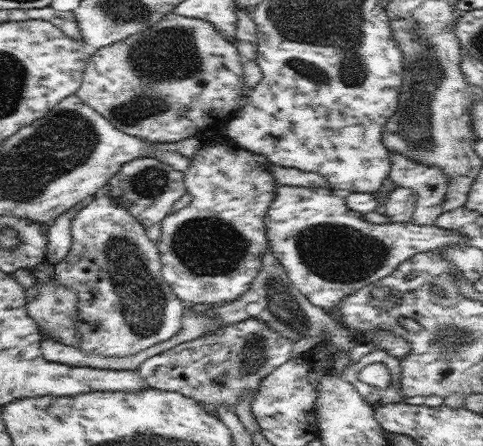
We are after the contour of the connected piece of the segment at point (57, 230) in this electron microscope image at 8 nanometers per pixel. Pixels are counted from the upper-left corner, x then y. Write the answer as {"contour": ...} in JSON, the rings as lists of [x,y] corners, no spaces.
{"contour":[[[90,199],[86,201],[80,201],[74,208],[67,210],[63,215],[60,215],[55,221],[52,226],[49,226],[47,230],[48,233],[48,244],[47,244],[47,251],[45,254],[46,260],[50,261],[53,265],[59,263],[60,261],[64,260],[68,253],[70,252],[72,243],[73,243],[73,236],[71,233],[71,226],[73,218],[75,218],[76,214],[81,208],[84,208],[84,205],[88,203]]]}

